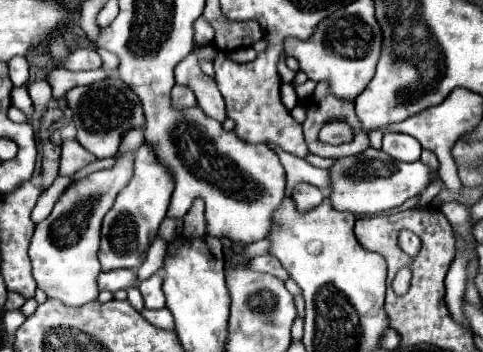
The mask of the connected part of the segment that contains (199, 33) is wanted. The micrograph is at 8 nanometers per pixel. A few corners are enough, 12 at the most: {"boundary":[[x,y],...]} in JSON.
{"boundary":[[199,17],[193,24],[194,41],[206,45],[214,38],[210,23]]}

